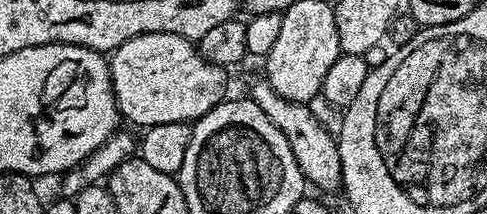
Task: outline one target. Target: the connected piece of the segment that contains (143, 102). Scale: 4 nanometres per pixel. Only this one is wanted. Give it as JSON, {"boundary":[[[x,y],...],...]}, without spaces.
{"boundary":[[[150,33],[137,35],[109,57],[111,82],[119,112],[138,127],[161,123],[194,123],[224,100],[228,74],[209,63],[198,48],[181,35]]]}

